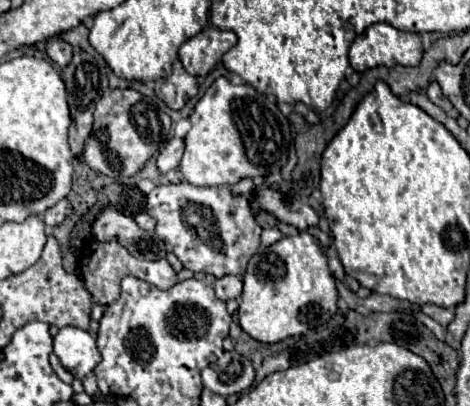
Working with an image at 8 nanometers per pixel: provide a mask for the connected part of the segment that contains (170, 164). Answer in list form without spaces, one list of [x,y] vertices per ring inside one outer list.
[[[170,139],[168,145],[162,149],[162,153],[158,155],[158,169],[162,173],[174,171],[180,165],[180,157],[184,153],[184,139]]]

